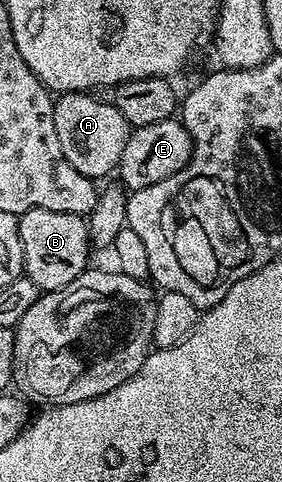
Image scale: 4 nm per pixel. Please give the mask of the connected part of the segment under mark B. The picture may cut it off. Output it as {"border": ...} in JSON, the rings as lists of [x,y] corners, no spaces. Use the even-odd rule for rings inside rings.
{"border":[[[31,208],[18,217],[17,223],[25,257],[23,274],[35,283],[38,291],[48,292],[63,288],[90,265],[89,223],[82,215],[51,212],[47,208]]]}

